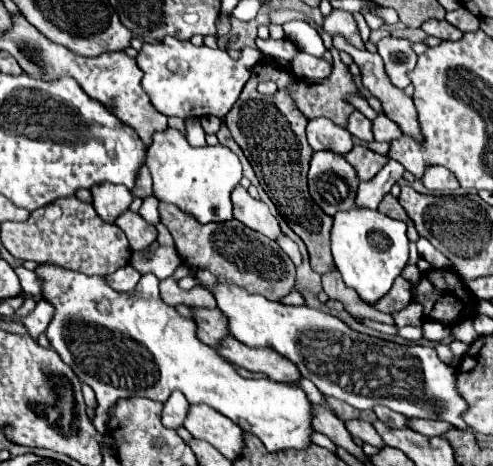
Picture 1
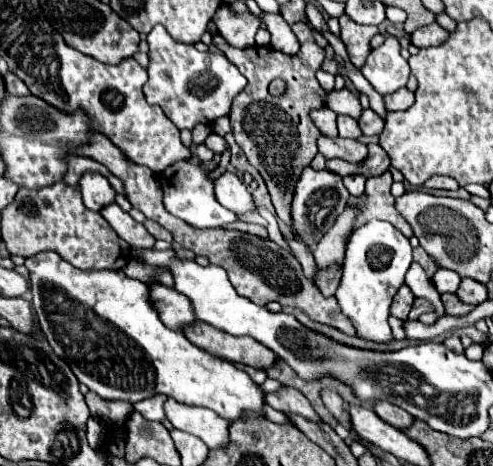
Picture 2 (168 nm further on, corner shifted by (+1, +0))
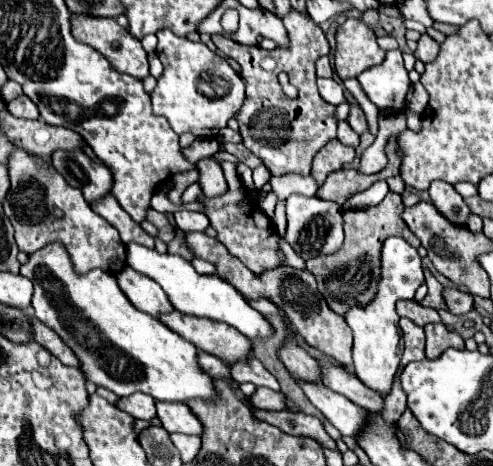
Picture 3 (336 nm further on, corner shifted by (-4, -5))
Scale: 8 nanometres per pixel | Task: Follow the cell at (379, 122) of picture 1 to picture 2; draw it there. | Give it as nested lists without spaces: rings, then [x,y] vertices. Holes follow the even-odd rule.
[[[365,109],[359,119],[359,127],[361,127],[363,135],[381,135],[381,131],[385,127],[385,117],[377,115],[373,109]]]

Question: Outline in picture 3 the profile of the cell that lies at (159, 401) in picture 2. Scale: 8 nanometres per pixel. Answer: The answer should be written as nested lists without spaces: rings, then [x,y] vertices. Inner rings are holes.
[[[136,392],[134,396],[118,398],[116,408],[124,410],[140,420],[152,420],[156,416],[156,400],[152,400],[152,396],[140,394],[140,392]]]

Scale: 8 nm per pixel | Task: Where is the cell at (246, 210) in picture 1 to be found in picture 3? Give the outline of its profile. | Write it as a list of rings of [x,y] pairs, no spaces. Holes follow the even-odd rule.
[[[208,156],[208,158],[198,160],[196,166],[198,166],[196,170],[200,172],[198,184],[200,184],[202,192],[204,192],[204,196],[214,198],[214,196],[220,196],[220,194],[226,192],[228,184],[226,184],[226,180],[224,180],[220,162],[216,162],[212,156]]]

